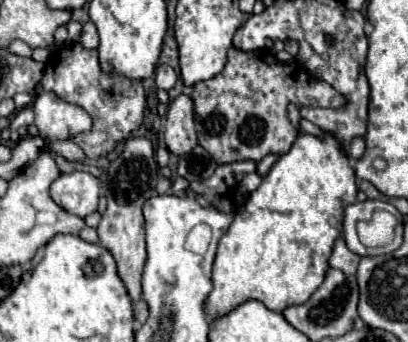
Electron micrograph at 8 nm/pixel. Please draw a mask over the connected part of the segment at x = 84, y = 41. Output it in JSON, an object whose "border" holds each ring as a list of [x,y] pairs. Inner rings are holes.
{"border":[[[84,23],[84,29],[82,29],[82,35],[80,35],[80,45],[84,49],[96,49],[98,47],[98,31],[94,27],[94,23]]]}

